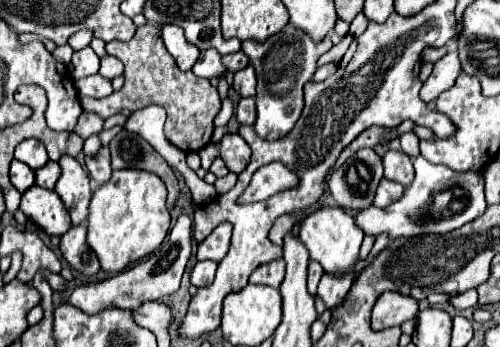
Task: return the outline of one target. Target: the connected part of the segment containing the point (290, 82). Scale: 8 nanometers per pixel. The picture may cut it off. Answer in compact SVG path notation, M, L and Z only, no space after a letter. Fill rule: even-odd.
M289 24L259 46L255 46L255 42L243 42L241 50L249 56L257 74L257 120L253 128L263 140L283 138L295 126L303 108L303 84L311 80L313 72L317 70L319 56L329 52L331 46L331 38L325 38L323 42L311 42L307 34L299 34L299 30Z

